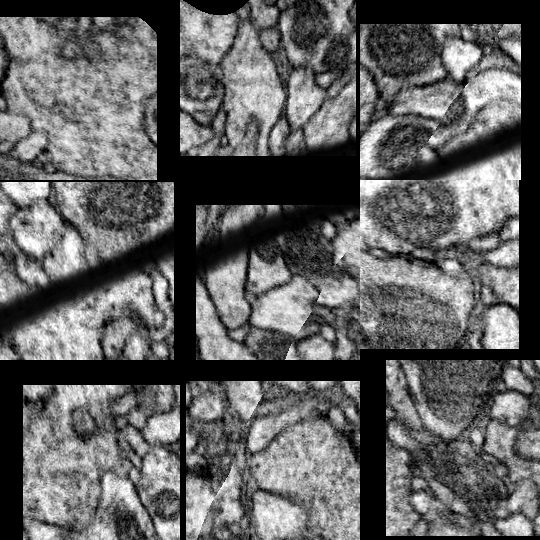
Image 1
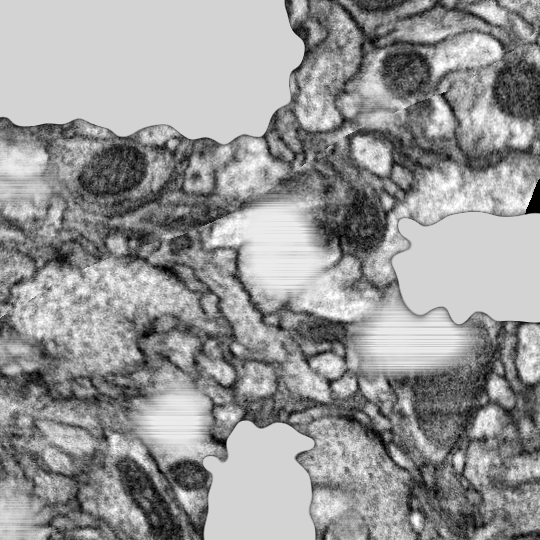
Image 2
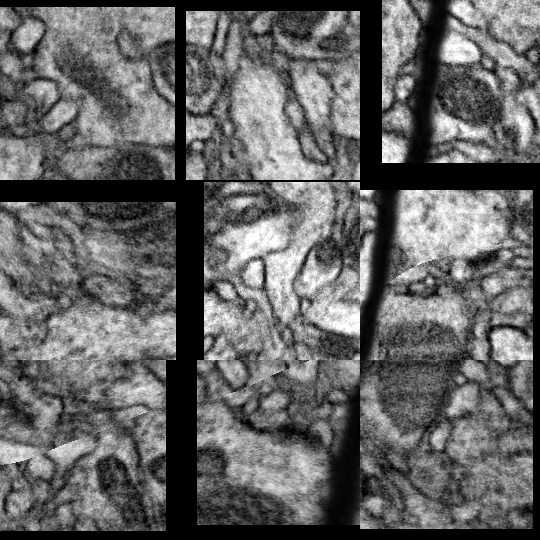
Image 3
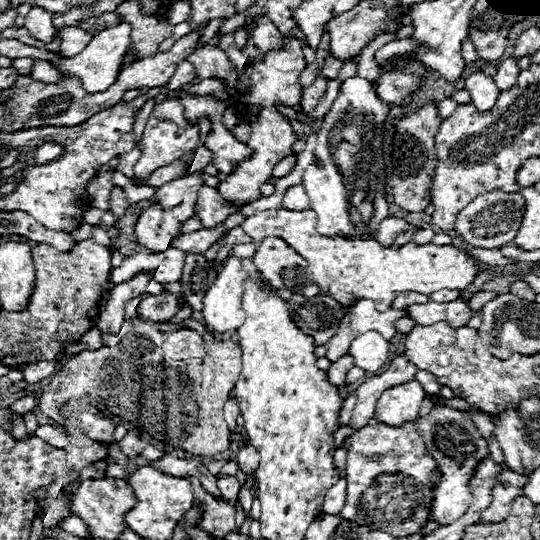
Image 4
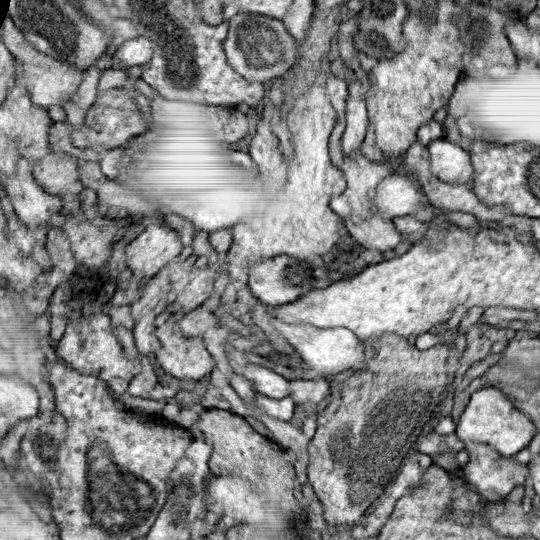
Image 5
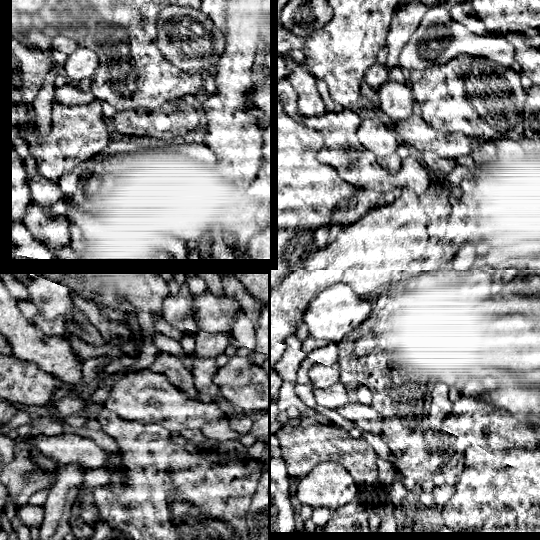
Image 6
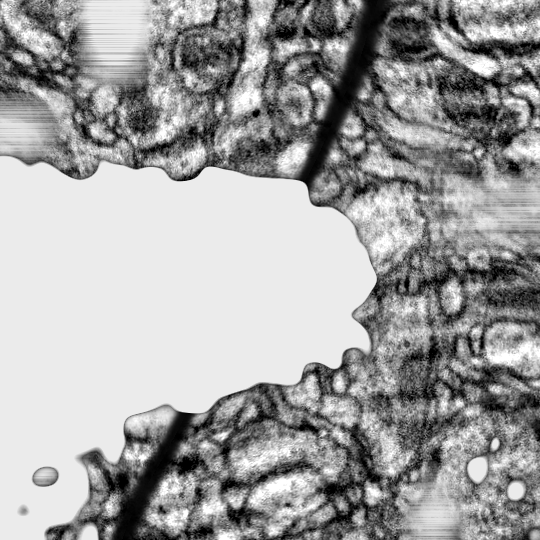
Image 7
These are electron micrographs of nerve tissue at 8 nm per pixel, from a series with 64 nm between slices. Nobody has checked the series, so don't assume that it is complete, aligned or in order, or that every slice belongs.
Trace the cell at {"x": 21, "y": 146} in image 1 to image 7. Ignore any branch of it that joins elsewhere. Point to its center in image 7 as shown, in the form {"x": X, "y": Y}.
{"x": 105, "y": 101}

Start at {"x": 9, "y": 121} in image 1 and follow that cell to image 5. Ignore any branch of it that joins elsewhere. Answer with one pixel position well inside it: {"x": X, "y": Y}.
{"x": 123, "y": 28}

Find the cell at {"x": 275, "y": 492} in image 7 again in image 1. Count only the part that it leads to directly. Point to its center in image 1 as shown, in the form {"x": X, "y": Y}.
{"x": 272, "y": 519}

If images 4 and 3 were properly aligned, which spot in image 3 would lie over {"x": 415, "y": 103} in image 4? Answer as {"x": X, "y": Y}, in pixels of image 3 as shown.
{"x": 79, "y": 174}

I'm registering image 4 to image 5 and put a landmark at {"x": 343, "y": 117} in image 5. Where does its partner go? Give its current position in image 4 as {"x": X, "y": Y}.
{"x": 431, "y": 301}

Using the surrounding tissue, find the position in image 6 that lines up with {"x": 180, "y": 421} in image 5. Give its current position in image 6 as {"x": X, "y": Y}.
{"x": 255, "y": 453}

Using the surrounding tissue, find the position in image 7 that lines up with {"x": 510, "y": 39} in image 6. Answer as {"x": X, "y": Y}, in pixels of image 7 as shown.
{"x": 492, "y": 55}

